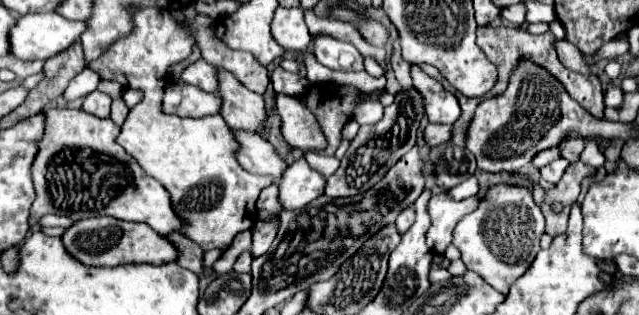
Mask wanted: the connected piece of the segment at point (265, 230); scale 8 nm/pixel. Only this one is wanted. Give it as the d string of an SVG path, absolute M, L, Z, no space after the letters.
M256 222L252 226L252 256L262 256L264 252L268 252L276 232L276 222Z

